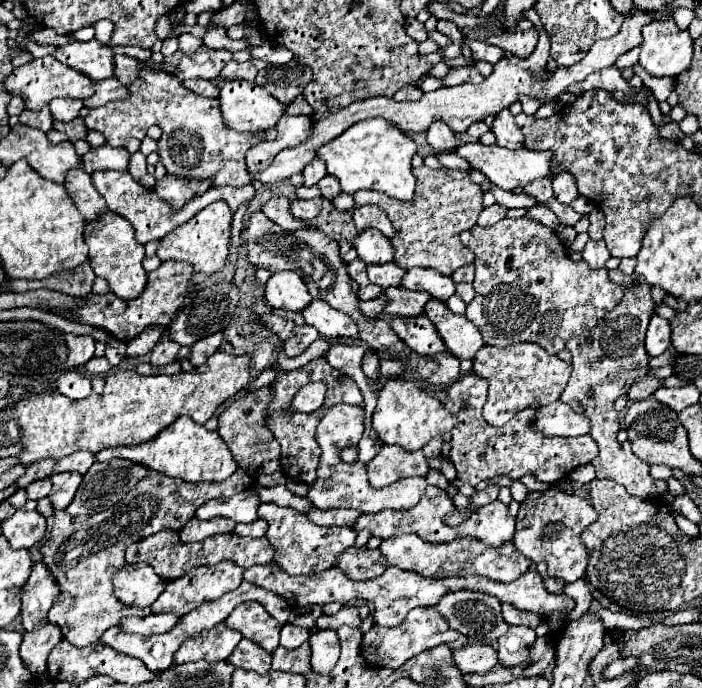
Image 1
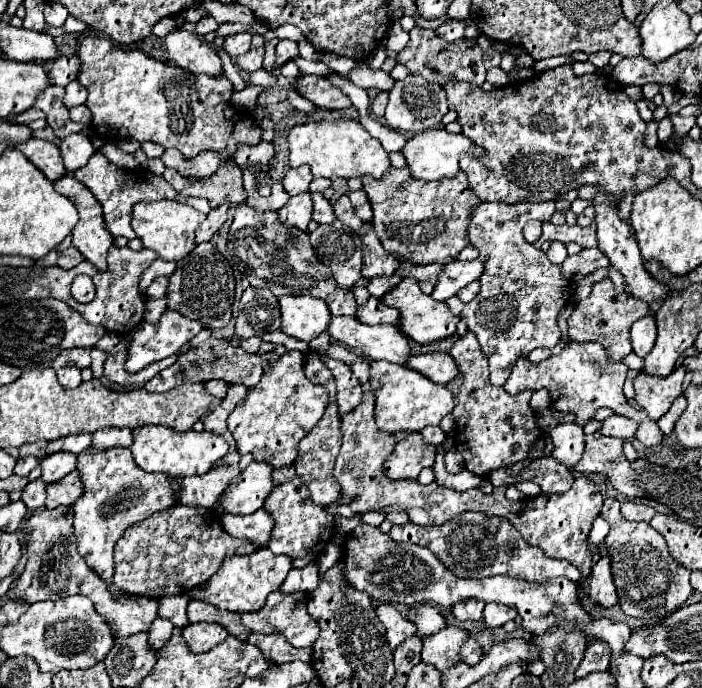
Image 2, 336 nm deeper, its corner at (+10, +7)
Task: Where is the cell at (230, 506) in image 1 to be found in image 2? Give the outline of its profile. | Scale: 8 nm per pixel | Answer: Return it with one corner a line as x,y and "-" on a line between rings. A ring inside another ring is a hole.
251,462
221,494
221,506
231,514
257,512
269,496
273,466
265,462

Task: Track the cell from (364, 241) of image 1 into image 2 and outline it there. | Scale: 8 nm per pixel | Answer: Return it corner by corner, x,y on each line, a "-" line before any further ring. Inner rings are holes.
321,192
311,194
311,198
313,198
313,220
319,224
333,224
337,220
337,216
335,216
329,200
325,200

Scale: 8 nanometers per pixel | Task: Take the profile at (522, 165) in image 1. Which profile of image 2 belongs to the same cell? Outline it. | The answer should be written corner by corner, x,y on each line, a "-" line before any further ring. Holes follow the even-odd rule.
429,128
421,134
415,134
411,140
407,140
407,144
401,152
405,154
405,160
407,160
407,166
411,168
413,178
421,178
421,180
453,178
461,172
461,168
459,168
461,156
473,156
475,160
483,160
487,154
483,148
473,144
463,134
451,134
445,128

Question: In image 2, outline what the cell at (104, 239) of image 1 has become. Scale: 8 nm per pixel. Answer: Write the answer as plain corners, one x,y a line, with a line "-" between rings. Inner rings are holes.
73,176
57,180
55,190
67,196
79,210
79,222
73,228
73,246
89,260
99,272
107,270
107,252
113,246
113,236
105,228
103,210
93,192

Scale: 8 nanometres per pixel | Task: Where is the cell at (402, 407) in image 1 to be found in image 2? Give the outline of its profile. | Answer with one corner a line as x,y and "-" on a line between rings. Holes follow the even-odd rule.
371,362
369,374
369,382
377,398
375,420
381,432
421,432
427,424
439,424
455,408
455,398
445,386
429,382
419,372
413,372
405,366
397,366
391,362

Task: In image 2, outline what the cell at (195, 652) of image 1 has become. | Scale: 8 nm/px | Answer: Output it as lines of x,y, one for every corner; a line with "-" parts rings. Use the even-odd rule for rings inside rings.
189,624
181,630
181,636
193,654
209,652
213,646
221,644
229,634
221,624

